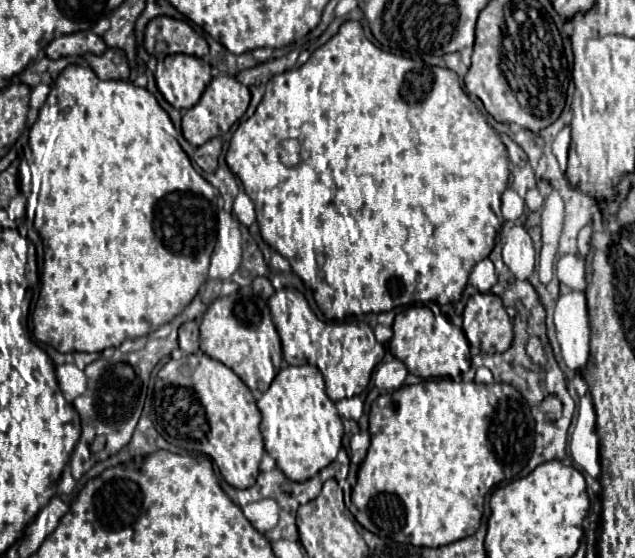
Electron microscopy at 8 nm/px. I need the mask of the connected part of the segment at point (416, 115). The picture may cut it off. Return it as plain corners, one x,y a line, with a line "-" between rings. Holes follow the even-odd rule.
344,21
338,33
328,43
318,47
302,67
284,71
270,79
256,113
242,121
234,131
226,153
226,163
242,181
244,191
250,195
250,199
254,199
254,205
258,207
256,217
262,239
290,261
292,271
314,291
316,305
330,321
340,321
348,315
382,313
400,305
412,305
414,301
435,302
440,306
460,301
474,263
490,255
496,233
499,233
504,222
501,197
508,187
510,175
504,143
462,91
458,75
444,67
428,67
410,58
378,49
364,37
362,25
358,21
-
286,137
296,137
302,143
302,157
294,169
284,167
278,159
278,141

